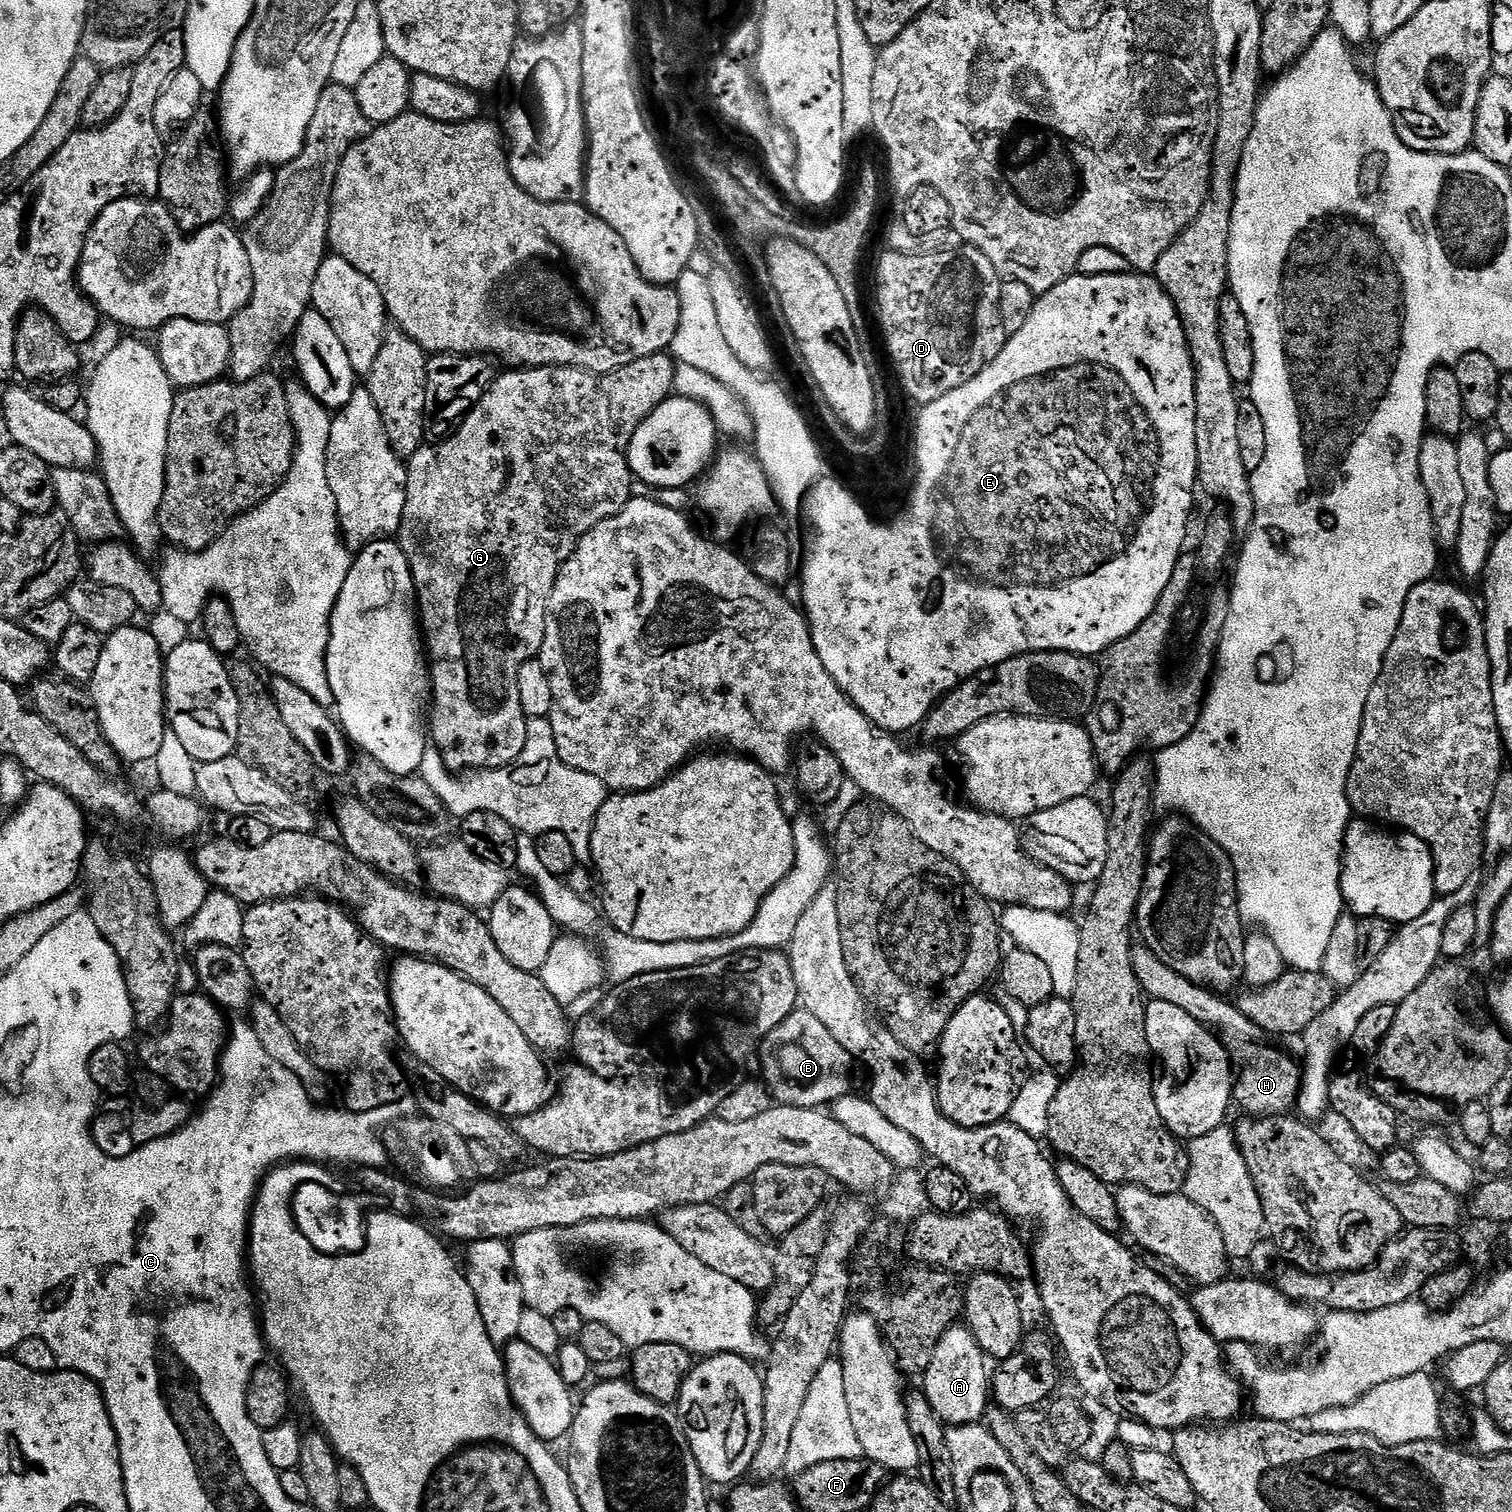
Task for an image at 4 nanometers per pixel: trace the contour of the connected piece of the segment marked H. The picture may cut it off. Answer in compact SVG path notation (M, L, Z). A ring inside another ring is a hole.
M1242 1041L1235 1045L1230 1052L1232 1065L1232 1099L1235 1107L1241 1108L1241 1113L1252 1118L1261 1116L1282 1116L1291 1113L1296 1107L1296 1098L1300 1093L1300 1065L1285 1051L1278 1052L1274 1048L1266 1048L1265 1043Z

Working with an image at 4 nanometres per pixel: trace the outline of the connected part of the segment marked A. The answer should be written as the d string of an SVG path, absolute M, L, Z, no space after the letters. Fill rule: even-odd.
M949 1326L938 1338L931 1356L928 1357L928 1365L922 1375L922 1391L924 1397L930 1402L934 1414L941 1422L948 1426L957 1424L975 1424L985 1419L990 1407L990 1367L980 1343L974 1338L972 1331L967 1326Z

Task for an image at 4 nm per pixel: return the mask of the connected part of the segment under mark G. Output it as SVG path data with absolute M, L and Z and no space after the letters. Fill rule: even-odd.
M664 352L638 358L618 370L603 374L583 372L581 368L504 370L501 376L499 373L493 379L490 387L484 389L482 398L468 411L467 416L459 421L455 431L440 442L445 444L440 444L437 448L422 446L414 455L407 457L406 506L400 519L398 543L410 566L410 574L416 587L414 604L418 609L418 624L422 629L426 656L430 661L430 740L449 772L460 774L465 770L504 768L508 764L514 764L518 754L522 754L522 746L526 746L529 717L525 716L522 701L518 699L518 670L522 670L526 661L535 660L540 655L548 599L560 573L560 567L571 558L577 542L591 528L598 526L598 522L618 514L627 506L629 500L633 499L634 477L632 468L628 465L628 444L637 426L663 400L673 395L672 382L675 373L674 360Z

